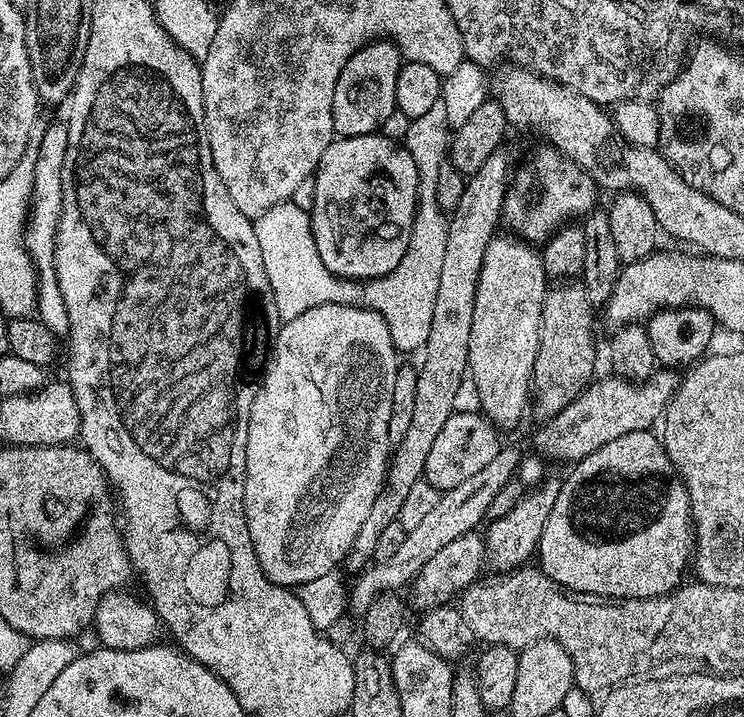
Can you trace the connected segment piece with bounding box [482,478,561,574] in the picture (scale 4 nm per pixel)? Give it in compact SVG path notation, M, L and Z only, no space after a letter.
M545 478L527 494L521 496L518 506L510 510L510 514L502 514L502 518L488 520L488 529L482 532L484 538L484 554L487 567L503 574L527 565L528 560L537 555L540 539L546 526L546 518L550 518L550 510L554 510L554 502L560 493L561 481Z

